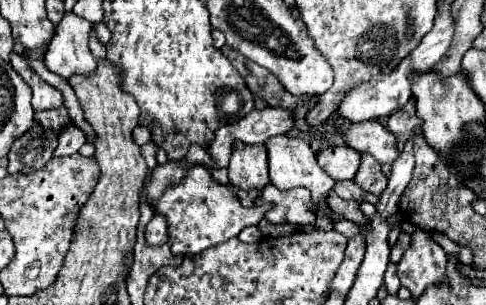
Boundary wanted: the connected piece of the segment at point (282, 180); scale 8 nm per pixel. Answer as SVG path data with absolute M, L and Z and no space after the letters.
M273 135L271 139L267 139L265 147L267 147L267 153L269 153L269 177L271 177L271 183L281 191L287 191L287 189L293 189L293 187L307 187L311 191L311 195L313 195L317 215L319 217L325 215L323 211L317 209L317 203L327 197L327 193L331 191L335 181L317 165L313 149L309 147L309 143L305 143L303 139L289 137L289 135Z

